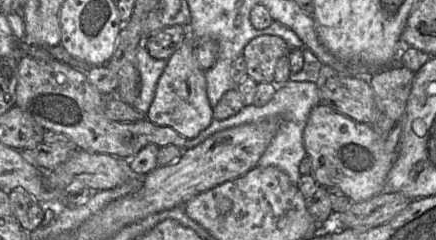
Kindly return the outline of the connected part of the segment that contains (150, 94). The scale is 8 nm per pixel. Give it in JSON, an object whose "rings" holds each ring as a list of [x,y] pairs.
{"rings":[[[144,42],[137,50],[137,60],[142,85],[140,94],[132,107],[147,114],[154,99],[158,82],[167,66],[167,60],[151,57]]]}

